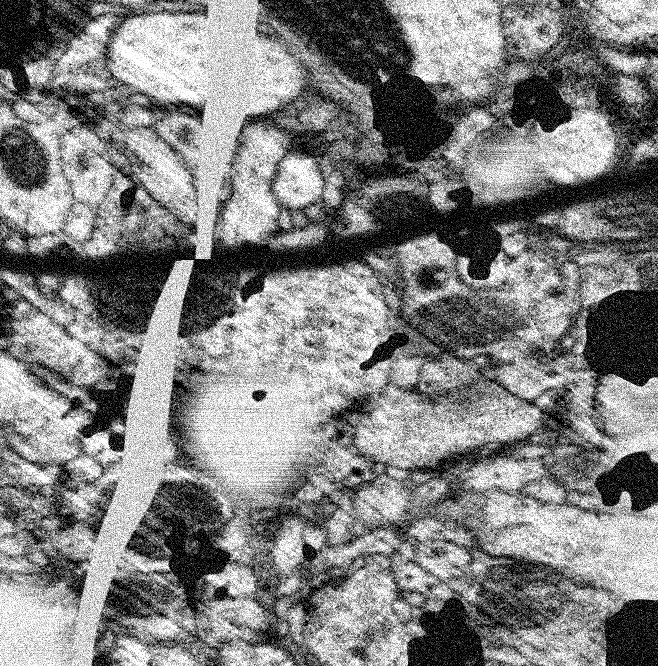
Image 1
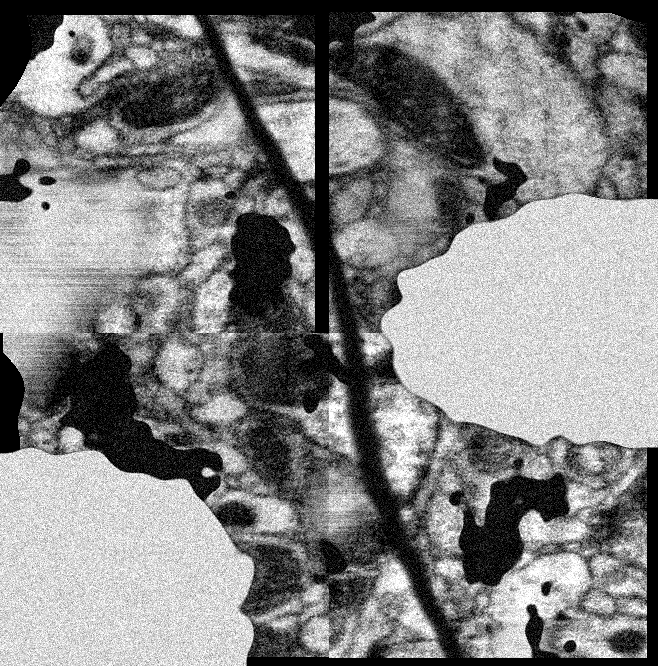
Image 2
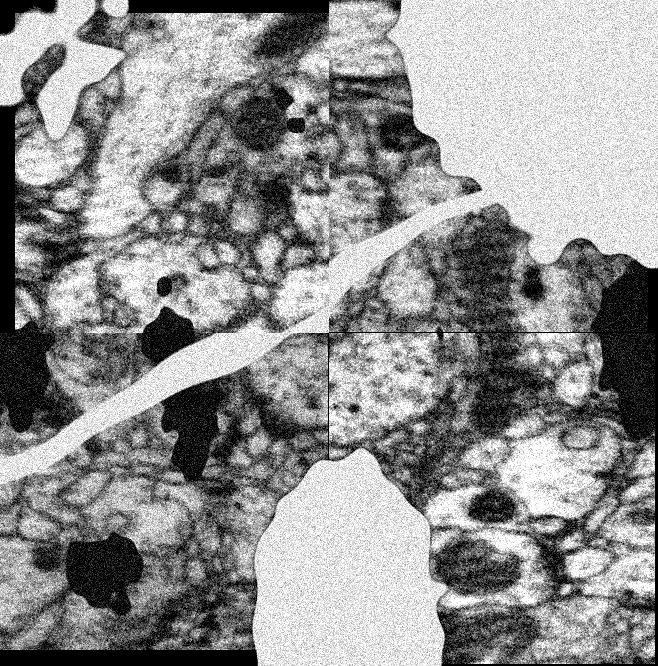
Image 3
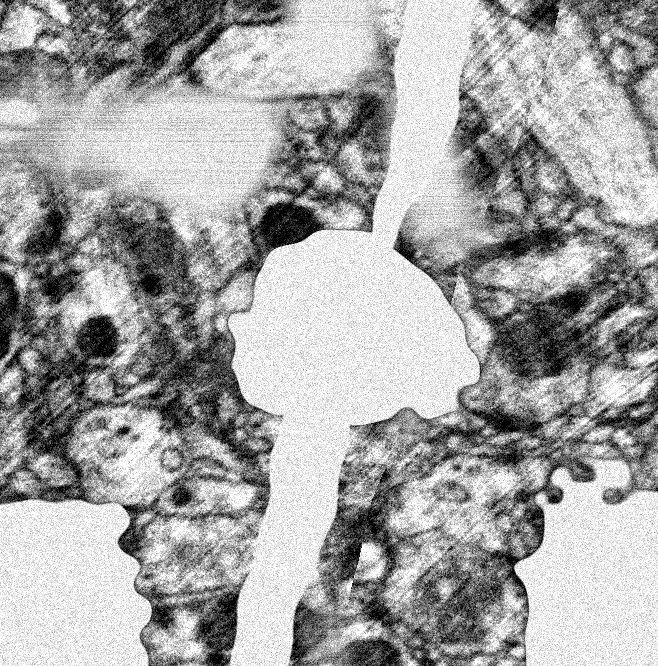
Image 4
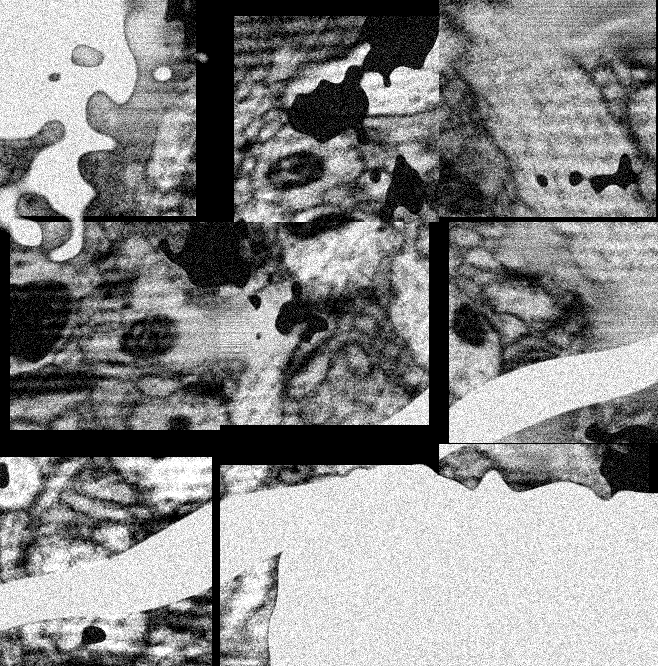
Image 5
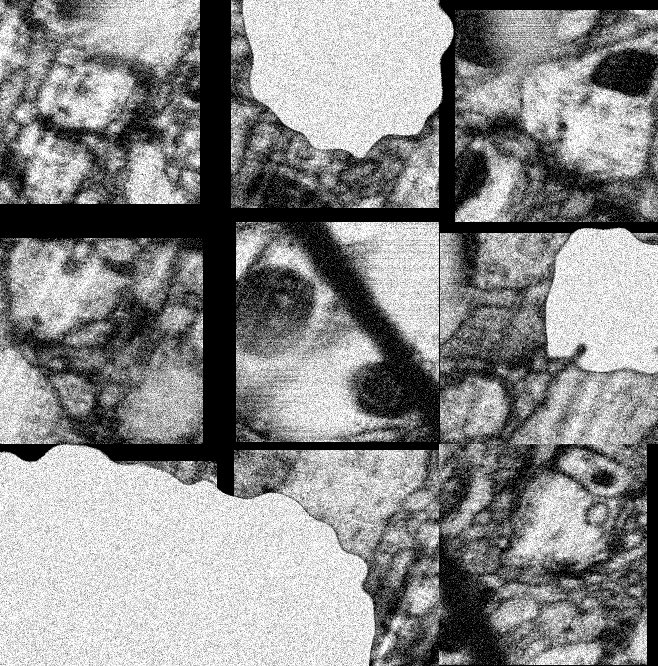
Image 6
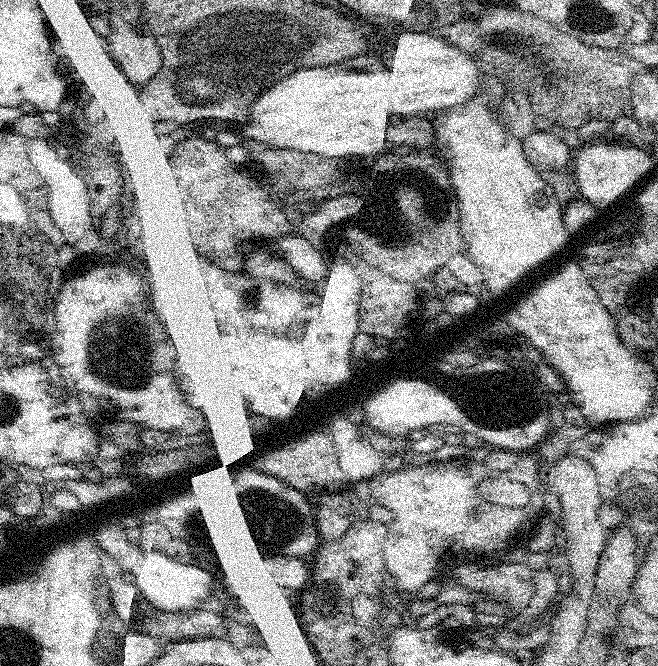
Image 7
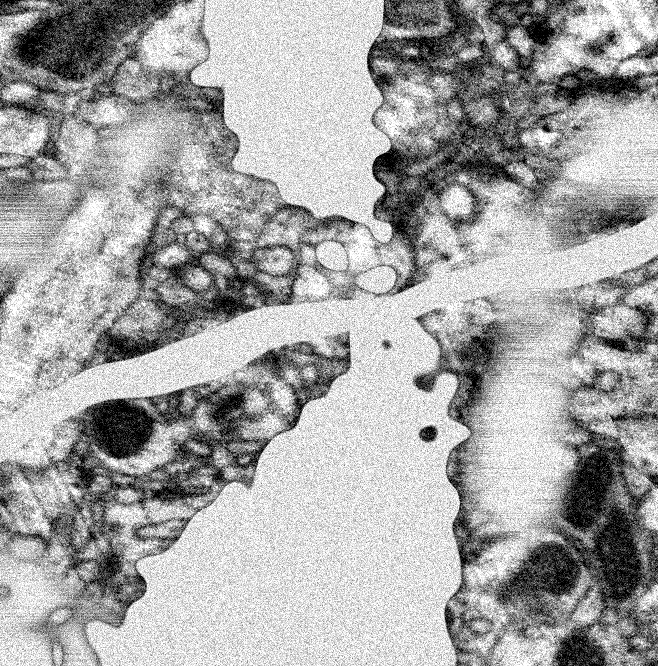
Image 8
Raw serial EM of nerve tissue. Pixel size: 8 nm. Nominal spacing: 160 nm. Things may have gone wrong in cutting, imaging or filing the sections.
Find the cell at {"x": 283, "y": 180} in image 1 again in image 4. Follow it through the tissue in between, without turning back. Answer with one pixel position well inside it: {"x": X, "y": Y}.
{"x": 325, "y": 178}

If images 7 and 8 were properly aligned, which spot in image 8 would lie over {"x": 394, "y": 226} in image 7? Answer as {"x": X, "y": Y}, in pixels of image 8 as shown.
{"x": 256, "y": 184}

